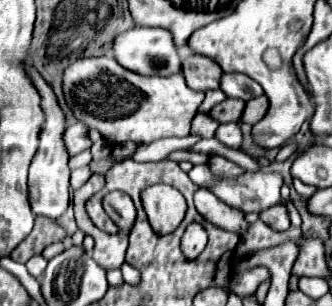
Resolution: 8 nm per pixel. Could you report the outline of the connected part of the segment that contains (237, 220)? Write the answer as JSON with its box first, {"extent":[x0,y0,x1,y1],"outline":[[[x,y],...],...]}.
{"extent":[195,190,249,232],"outline":[[[197,190],[195,192],[195,208],[213,224],[229,230],[229,232],[245,232],[243,228],[247,228],[249,224],[243,220],[243,214],[239,214],[239,210],[229,208],[225,202],[221,202],[215,194],[211,194],[209,190]]]}

